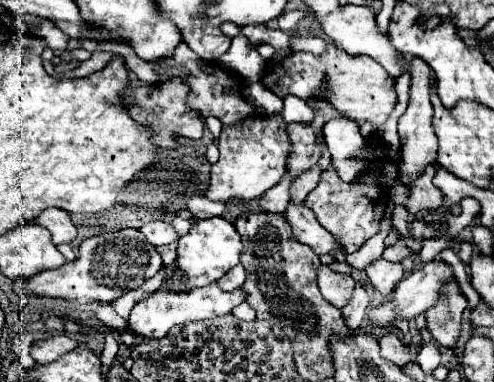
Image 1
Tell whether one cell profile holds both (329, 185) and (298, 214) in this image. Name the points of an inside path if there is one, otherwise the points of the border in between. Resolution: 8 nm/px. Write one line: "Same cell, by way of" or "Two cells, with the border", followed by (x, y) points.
Two cells, with the border (304, 202), (306, 206), (309, 206), (314, 211), (318, 222), (334, 236), (340, 249)

